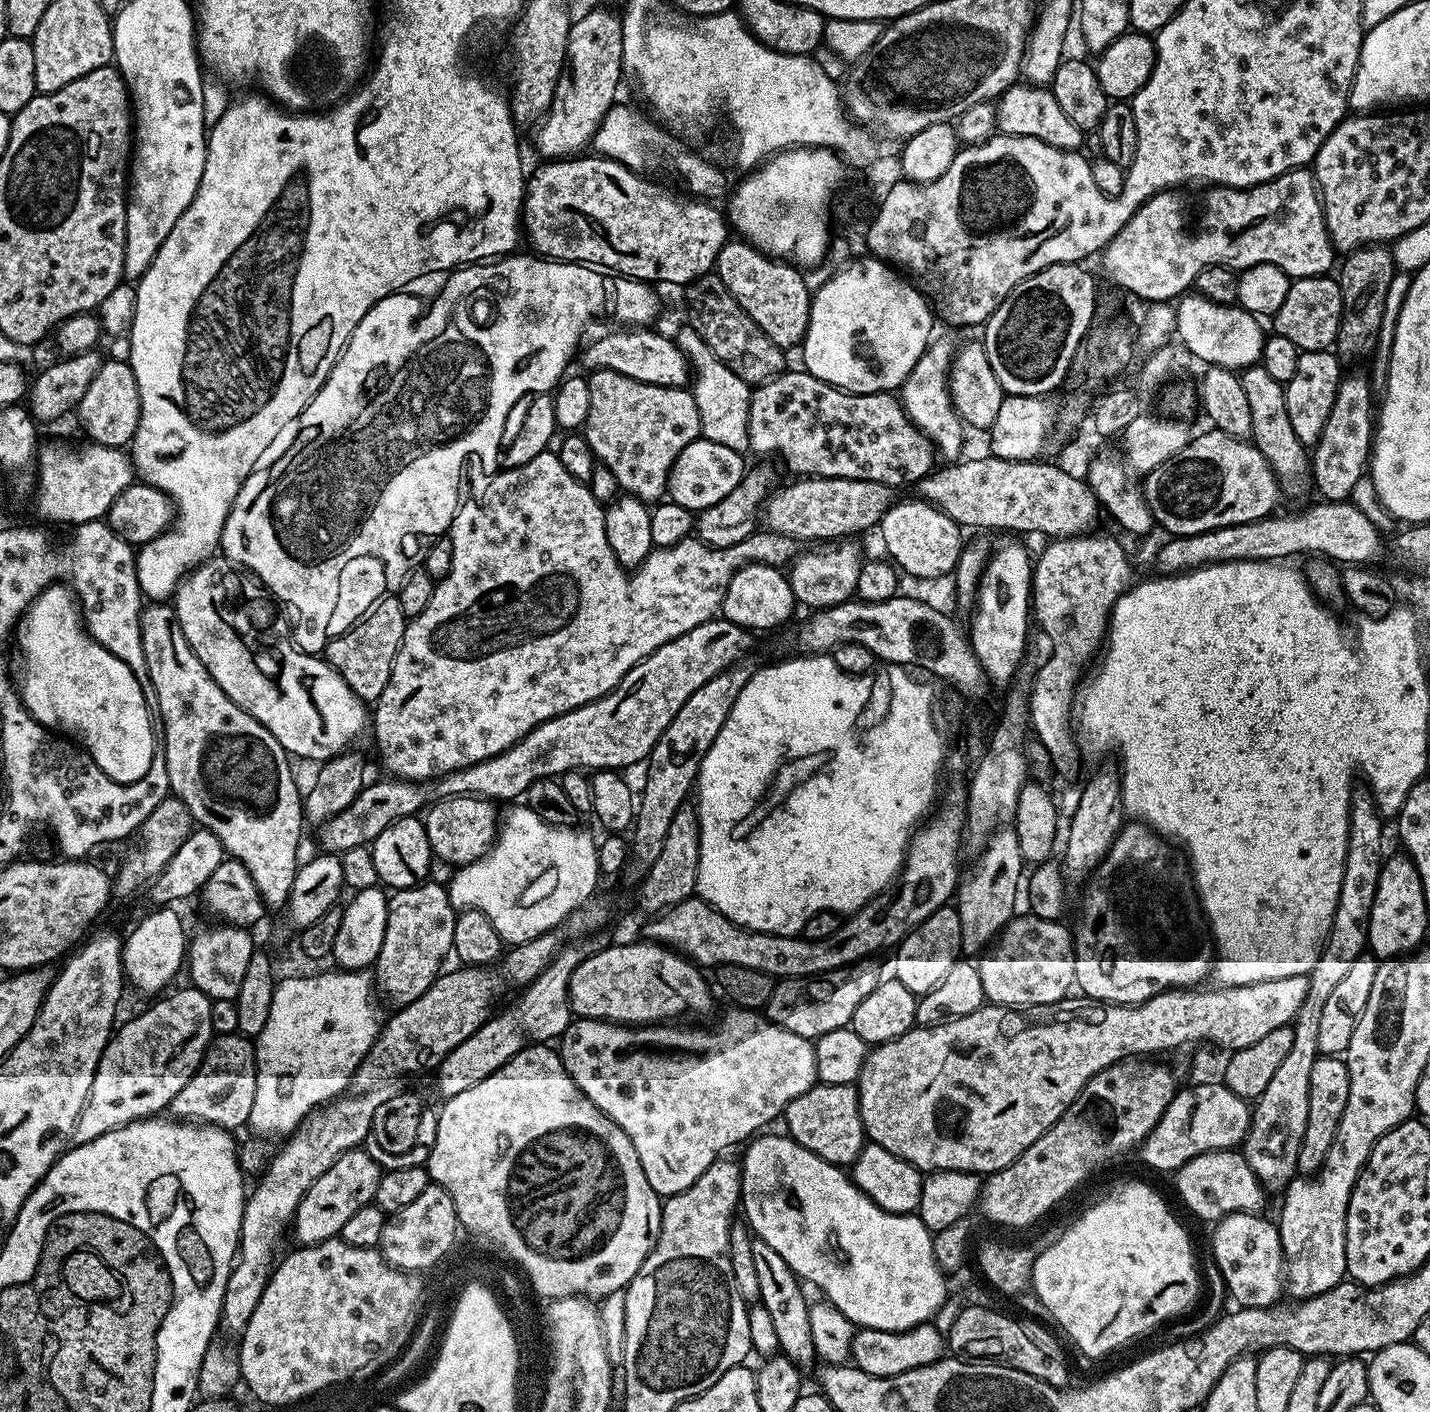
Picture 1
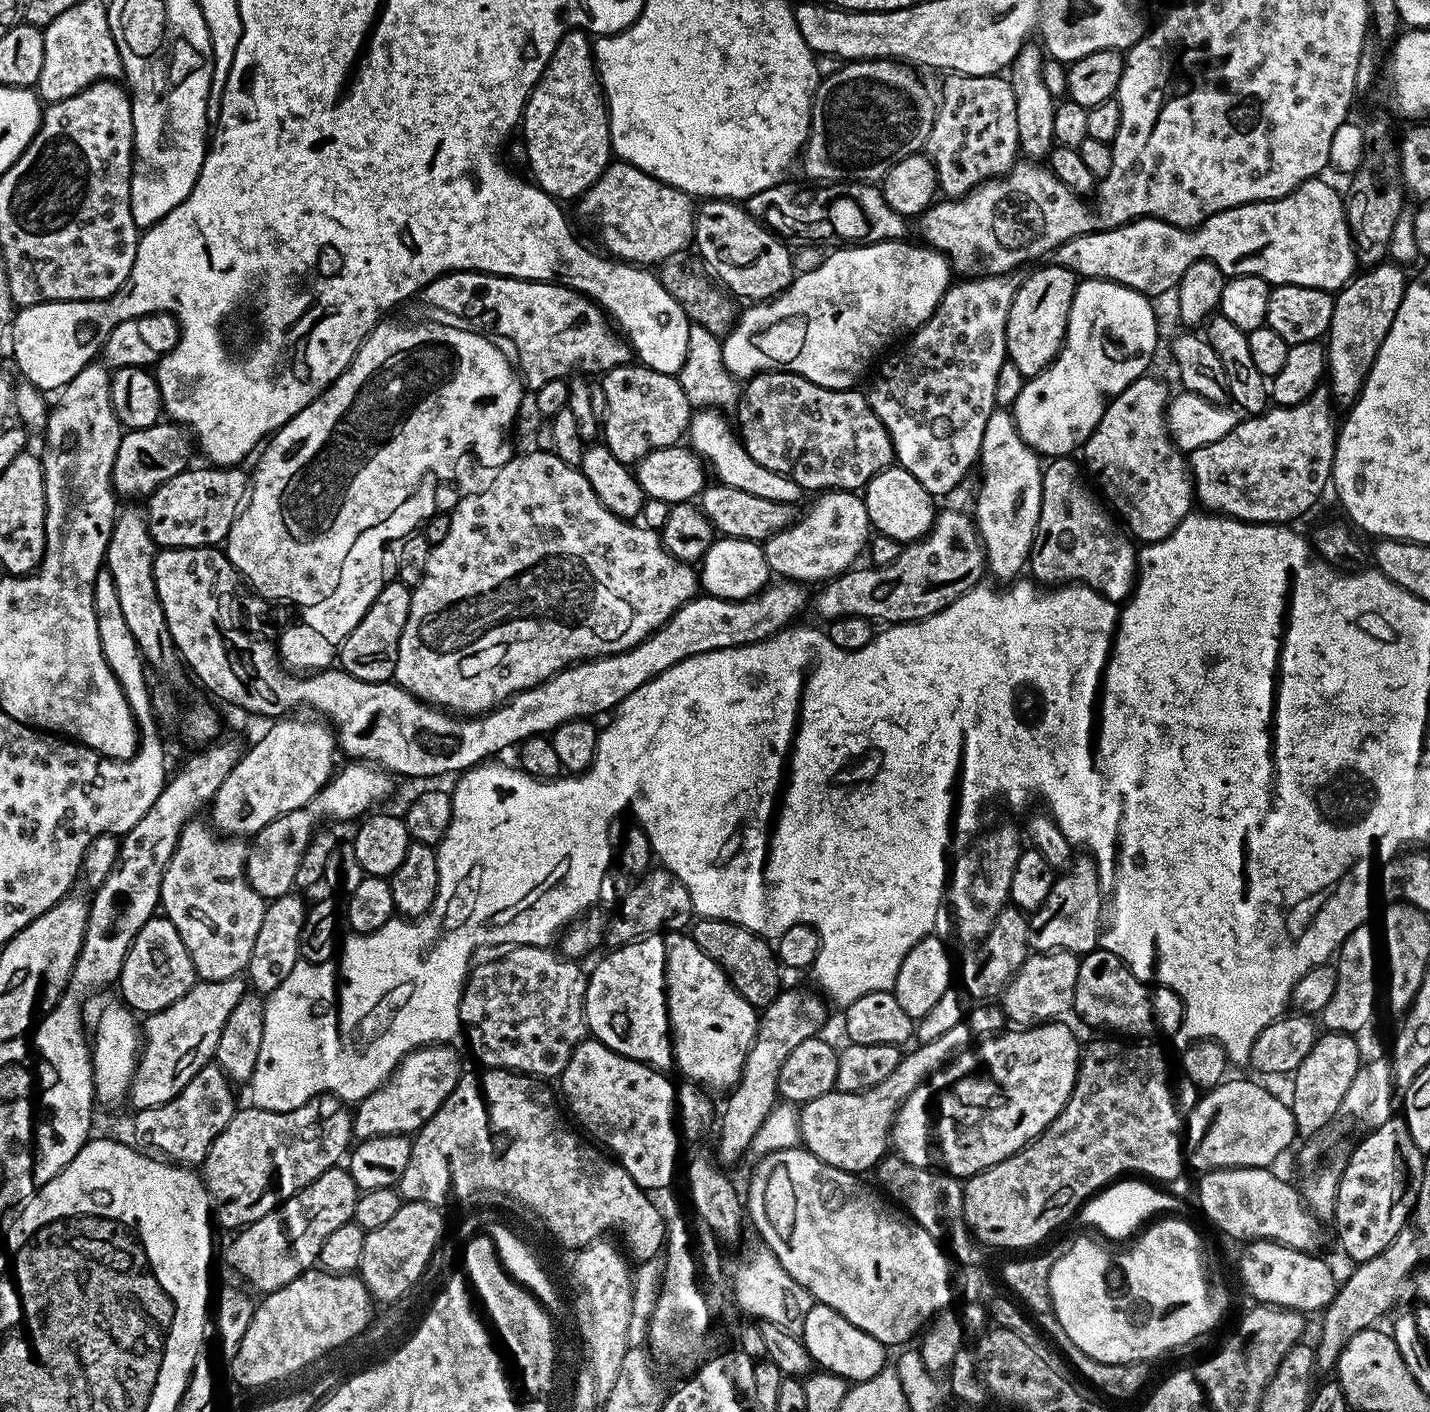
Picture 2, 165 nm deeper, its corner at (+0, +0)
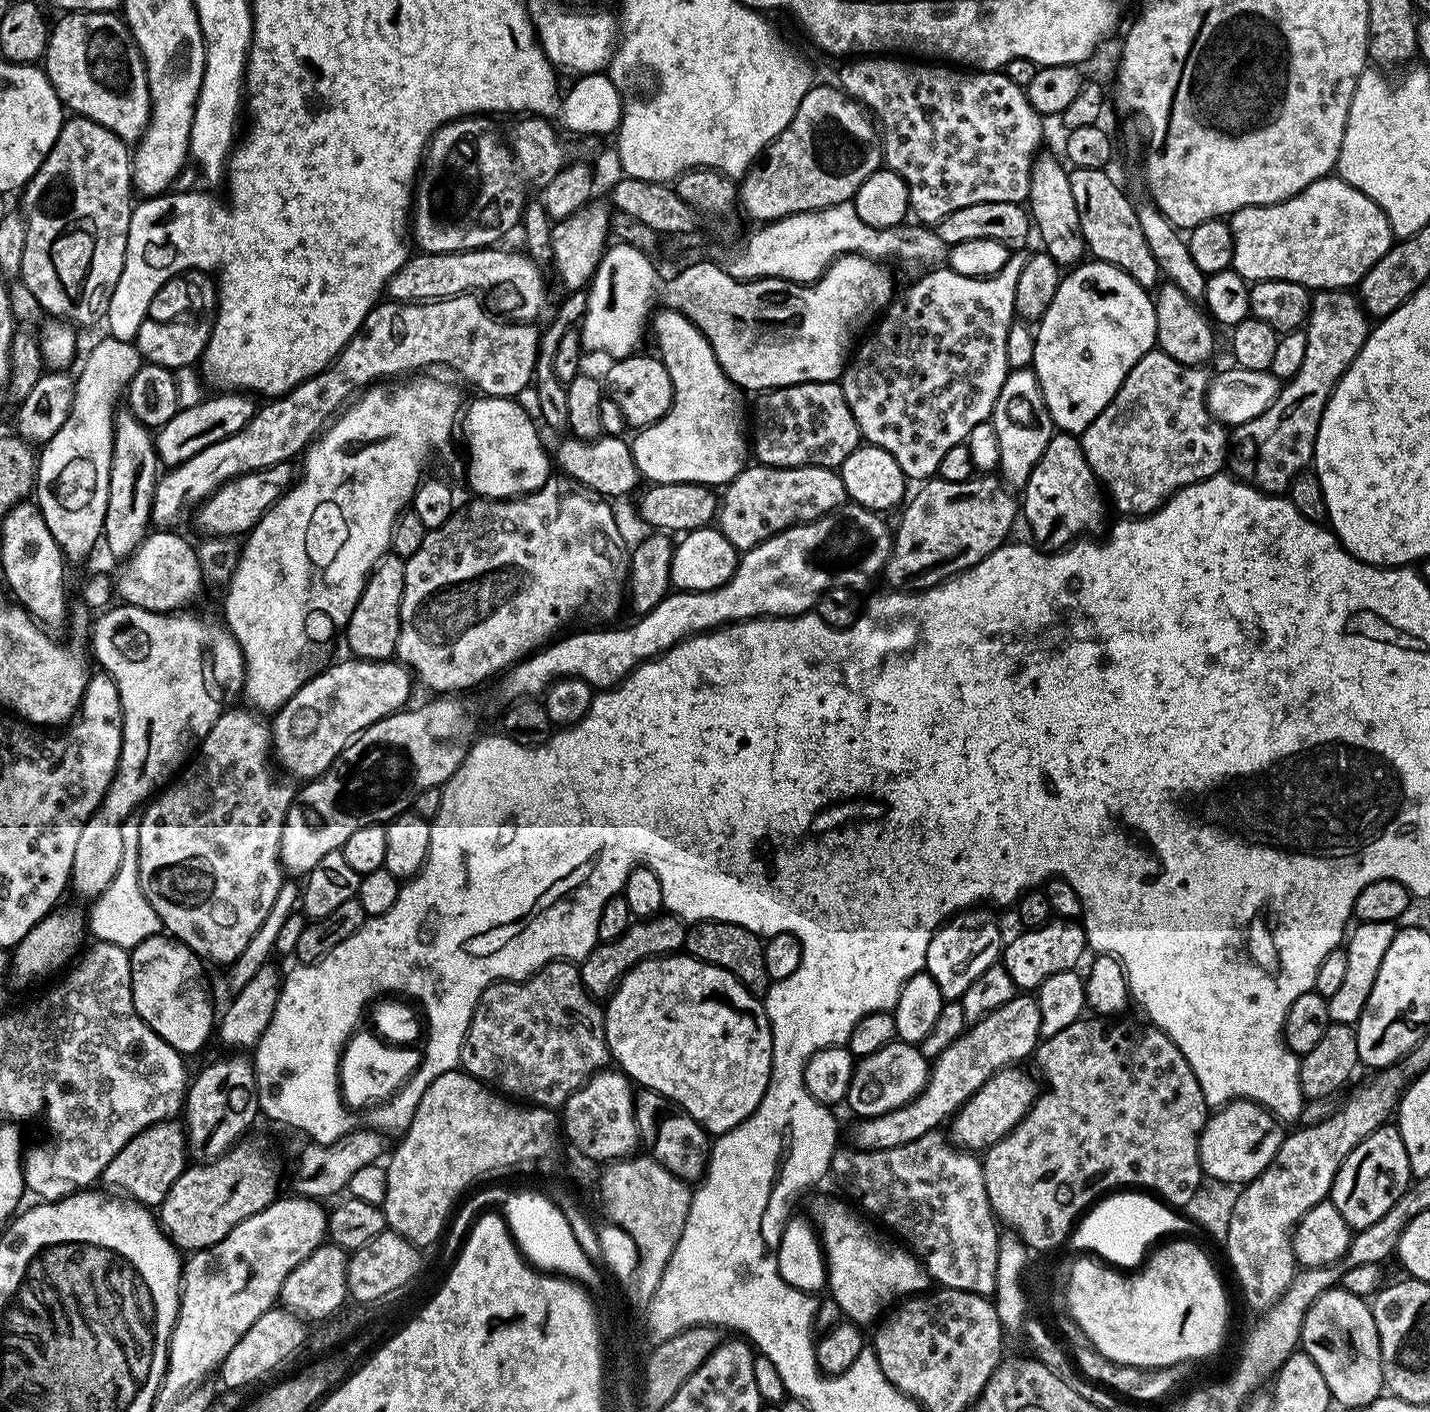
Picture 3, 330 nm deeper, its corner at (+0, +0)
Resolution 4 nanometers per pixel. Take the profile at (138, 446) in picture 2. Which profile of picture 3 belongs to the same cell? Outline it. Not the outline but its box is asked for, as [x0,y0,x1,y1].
[155,390,257,468]

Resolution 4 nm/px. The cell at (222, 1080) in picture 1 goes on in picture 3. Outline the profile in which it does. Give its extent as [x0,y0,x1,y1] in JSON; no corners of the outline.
[102,1119,190,1205]

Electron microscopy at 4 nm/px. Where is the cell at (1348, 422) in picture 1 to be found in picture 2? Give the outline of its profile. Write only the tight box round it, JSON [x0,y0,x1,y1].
[1326,262,1409,410]

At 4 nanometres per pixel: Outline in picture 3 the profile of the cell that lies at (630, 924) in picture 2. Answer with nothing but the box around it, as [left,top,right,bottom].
[579,914,687,998]

